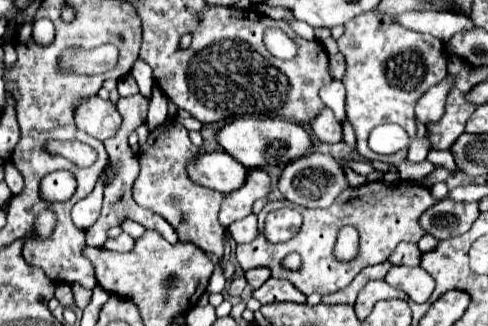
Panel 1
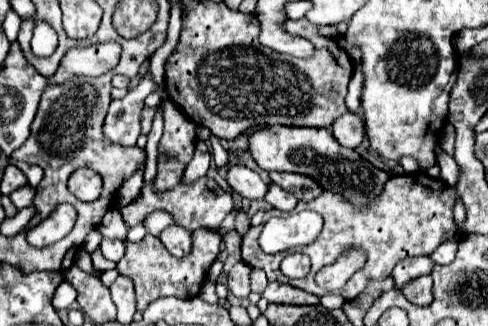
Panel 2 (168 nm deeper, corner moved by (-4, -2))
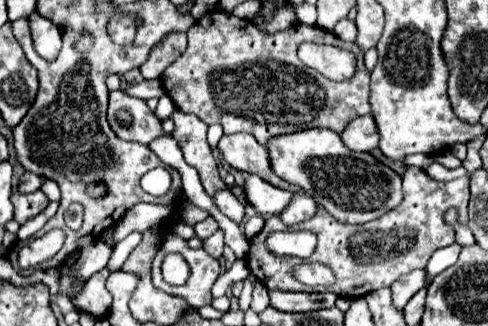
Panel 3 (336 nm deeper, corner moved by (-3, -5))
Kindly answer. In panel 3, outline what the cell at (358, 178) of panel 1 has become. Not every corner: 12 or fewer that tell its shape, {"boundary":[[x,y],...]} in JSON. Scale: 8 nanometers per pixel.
{"boundary":[[331,129],[267,143],[273,171],[341,223],[403,201],[401,177]]}

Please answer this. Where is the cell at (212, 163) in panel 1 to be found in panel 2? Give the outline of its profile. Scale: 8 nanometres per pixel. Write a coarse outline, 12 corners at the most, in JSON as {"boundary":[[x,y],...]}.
{"boundary":[[230,164],[226,182],[232,192],[264,198],[268,184],[244,164]]}

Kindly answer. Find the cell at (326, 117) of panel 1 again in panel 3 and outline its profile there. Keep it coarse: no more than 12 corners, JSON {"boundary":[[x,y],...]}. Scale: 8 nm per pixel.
{"boundary":[[371,115],[353,119],[341,133],[351,151],[375,149],[379,131]]}

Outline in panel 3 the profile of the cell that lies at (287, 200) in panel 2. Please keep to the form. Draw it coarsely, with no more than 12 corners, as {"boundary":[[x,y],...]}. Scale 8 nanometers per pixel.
{"boundary":[[297,193],[281,219],[291,225],[311,219],[317,203]]}

